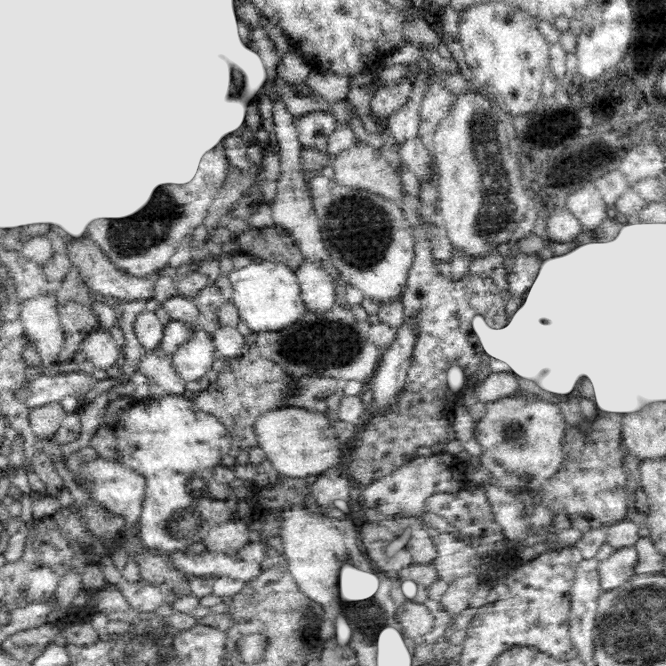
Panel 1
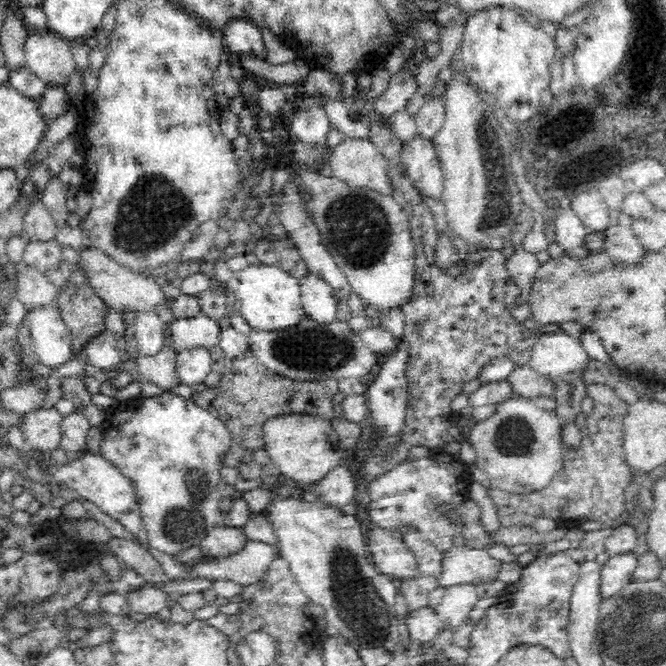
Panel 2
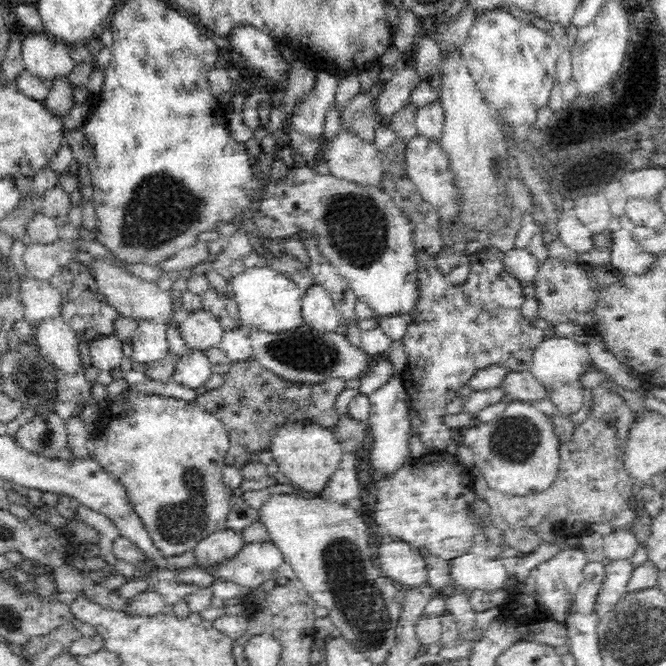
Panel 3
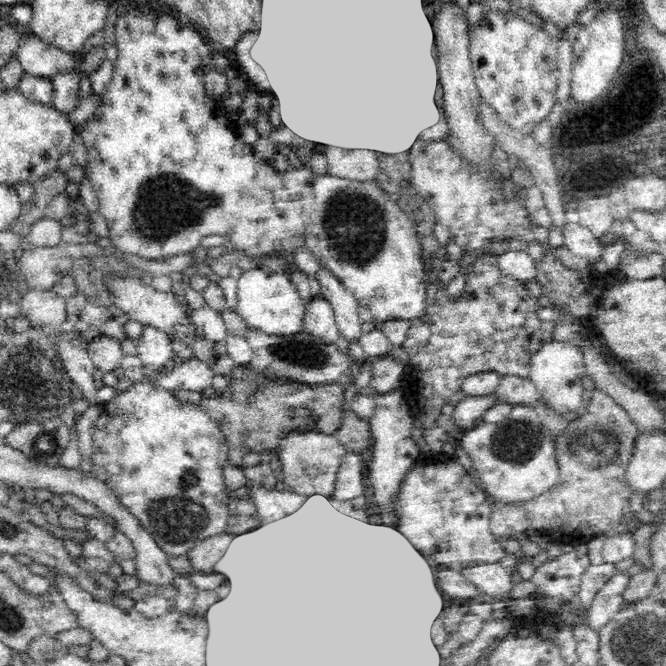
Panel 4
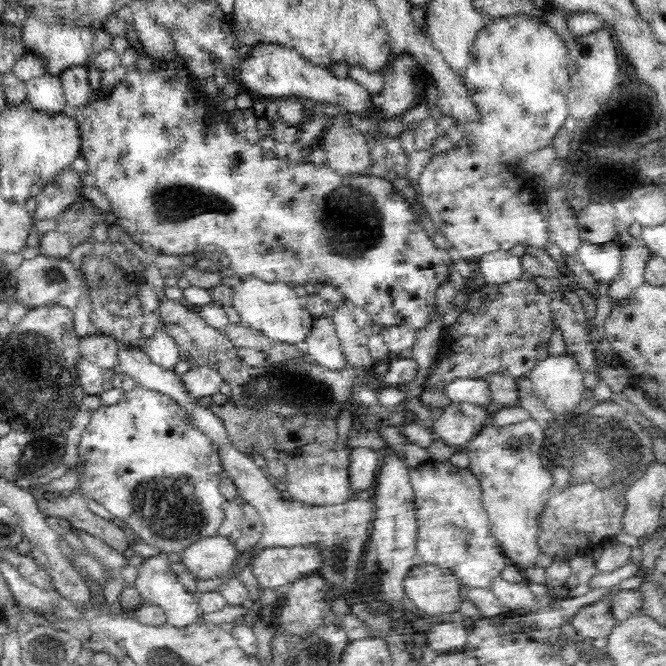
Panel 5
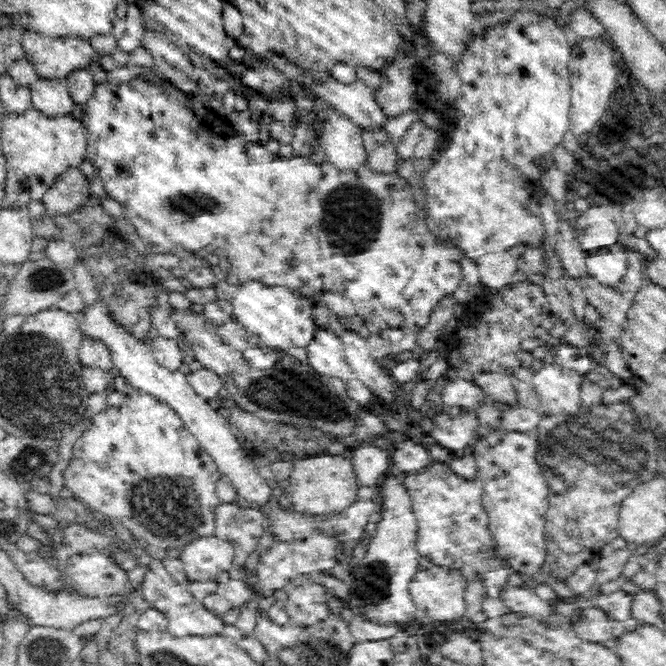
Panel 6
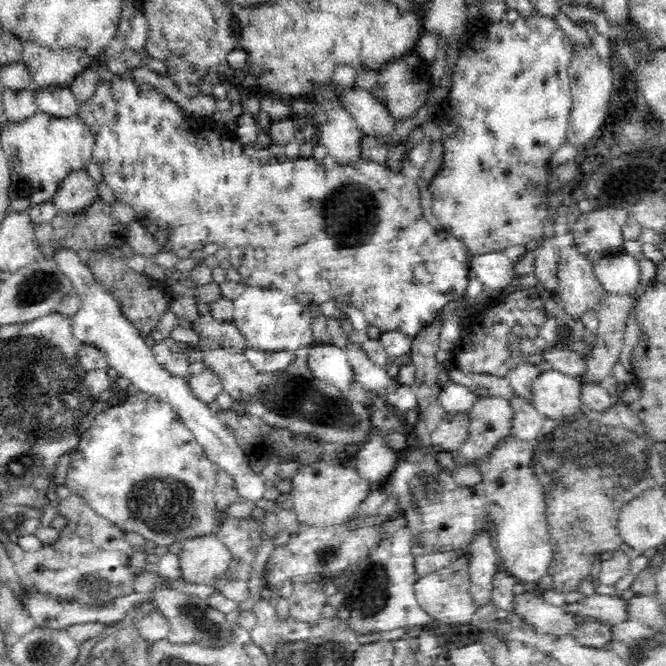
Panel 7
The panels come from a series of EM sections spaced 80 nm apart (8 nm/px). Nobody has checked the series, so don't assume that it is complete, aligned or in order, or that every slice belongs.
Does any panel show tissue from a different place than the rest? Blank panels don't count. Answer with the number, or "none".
none

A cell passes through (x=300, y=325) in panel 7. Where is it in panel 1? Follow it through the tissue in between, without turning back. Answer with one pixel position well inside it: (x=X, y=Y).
(x=268, y=296)

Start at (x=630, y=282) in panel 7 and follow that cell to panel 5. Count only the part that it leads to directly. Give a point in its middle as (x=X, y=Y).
(x=604, y=261)

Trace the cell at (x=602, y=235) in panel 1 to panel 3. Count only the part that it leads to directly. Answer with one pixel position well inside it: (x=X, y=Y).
(x=625, y=255)

